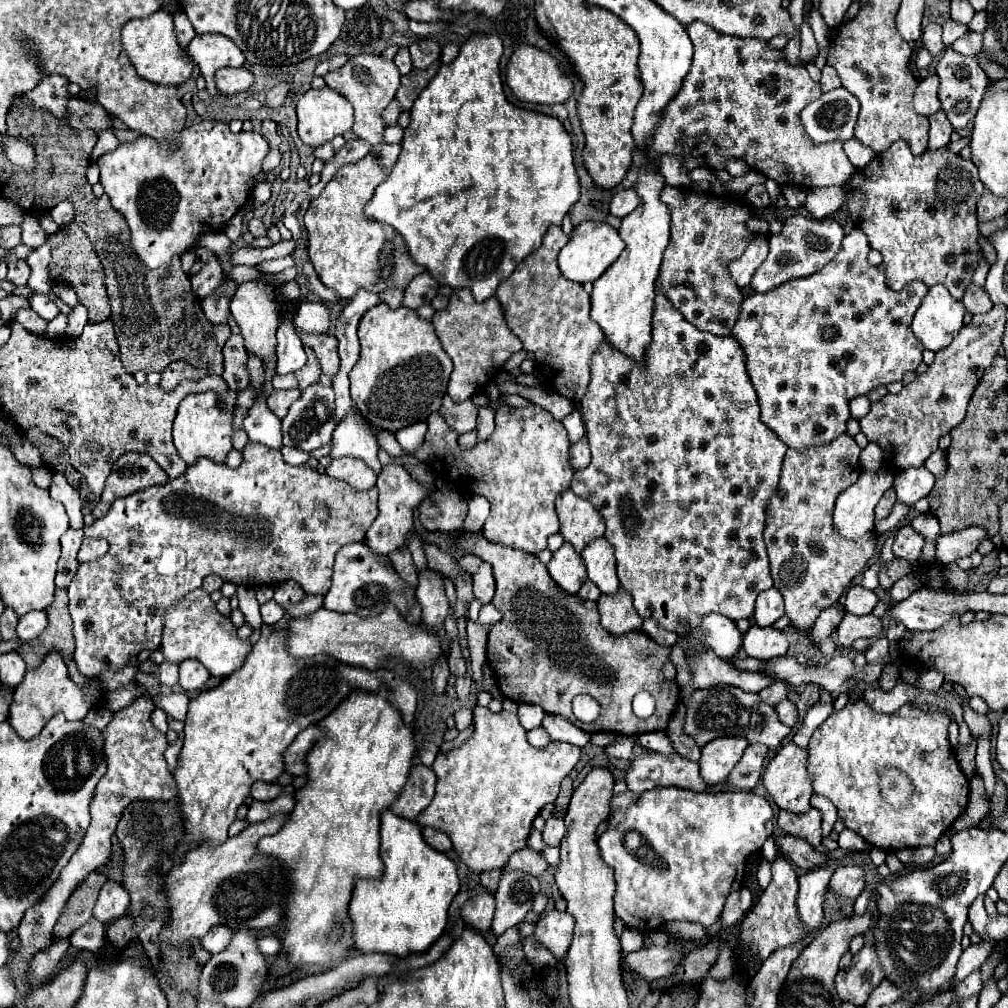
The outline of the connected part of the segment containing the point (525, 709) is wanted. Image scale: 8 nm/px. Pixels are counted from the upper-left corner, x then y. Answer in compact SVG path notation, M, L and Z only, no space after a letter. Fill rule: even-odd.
M519 704L518 717L526 731L542 725L545 711L539 705Z

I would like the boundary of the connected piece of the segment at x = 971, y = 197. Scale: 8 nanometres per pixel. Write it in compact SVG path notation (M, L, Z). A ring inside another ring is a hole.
M895 141L887 151L875 155L863 169L855 169L853 177L845 183L845 205L851 213L851 219L867 235L867 241L873 249L883 255L881 269L885 269L889 287L899 291L911 281L923 281L927 287L937 283L945 285L953 299L961 299L967 285L971 283L973 271L981 257L979 245L979 227L977 227L977 201L983 195L981 179L977 177L977 167L971 159L963 159L953 153L949 147L931 151L927 149L921 155L913 155L907 141Z

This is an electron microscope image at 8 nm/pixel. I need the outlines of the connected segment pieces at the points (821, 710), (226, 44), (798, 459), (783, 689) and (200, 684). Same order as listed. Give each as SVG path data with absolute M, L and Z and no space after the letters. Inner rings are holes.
M817 703L817 705L813 705L813 707L807 711L805 719L801 721L801 725L799 725L793 741L795 741L799 747L807 747L813 731L831 715L831 711L833 711L833 703Z
M217 33L195 35L185 51L201 69L206 81L206 89L212 96L219 94L213 79L215 71L223 67L243 67L245 63L241 49L237 49L237 45L229 37Z
M847 433L835 437L827 445L809 447L801 453L787 449L785 453L781 481L775 497L769 501L763 537L771 559L771 577L785 597L785 613L795 627L795 635L809 635L821 609L837 603L851 579L875 553L875 531L853 541L841 537L833 529L835 499L841 491L853 485L861 473L859 453L861 447Z
M775 681L773 685L765 687L765 689L759 693L759 697L761 697L761 701L765 701L767 705L775 707L779 701L783 701L783 699L787 697L787 683Z
M195 659L179 663L179 685L189 693L199 693L209 679L209 671Z

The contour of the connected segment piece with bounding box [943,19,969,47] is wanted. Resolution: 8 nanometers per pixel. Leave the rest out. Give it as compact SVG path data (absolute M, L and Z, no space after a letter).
M949 19L949 21L943 25L943 43L949 47L949 45L953 45L955 39L959 39L959 37L961 37L963 33L967 33L967 31L969 31L967 25L961 25L961 23Z

